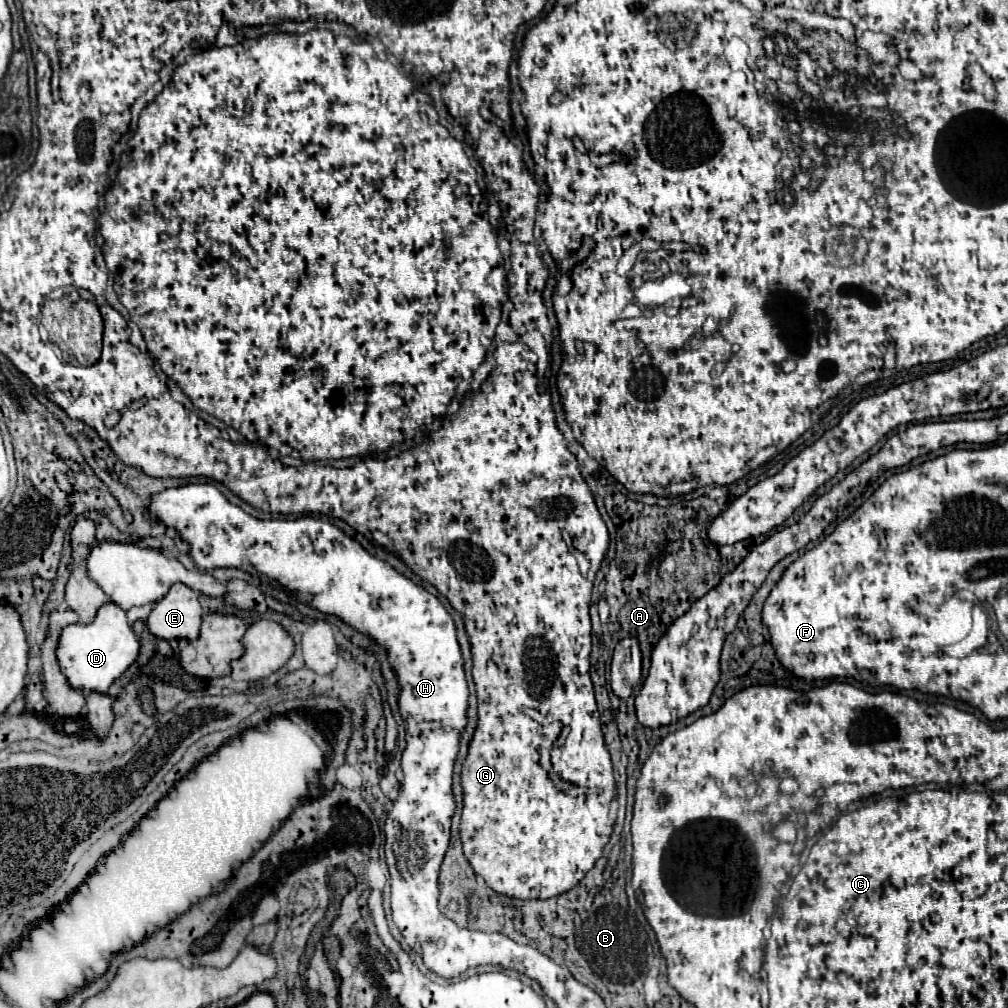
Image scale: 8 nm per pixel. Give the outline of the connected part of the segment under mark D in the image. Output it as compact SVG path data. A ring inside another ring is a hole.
M108 601L98 609L92 623L72 623L62 629L56 645L56 657L60 671L66 675L72 689L80 689L84 693L108 693L108 687L136 661L138 647L138 639L126 619L126 613L116 603Z

